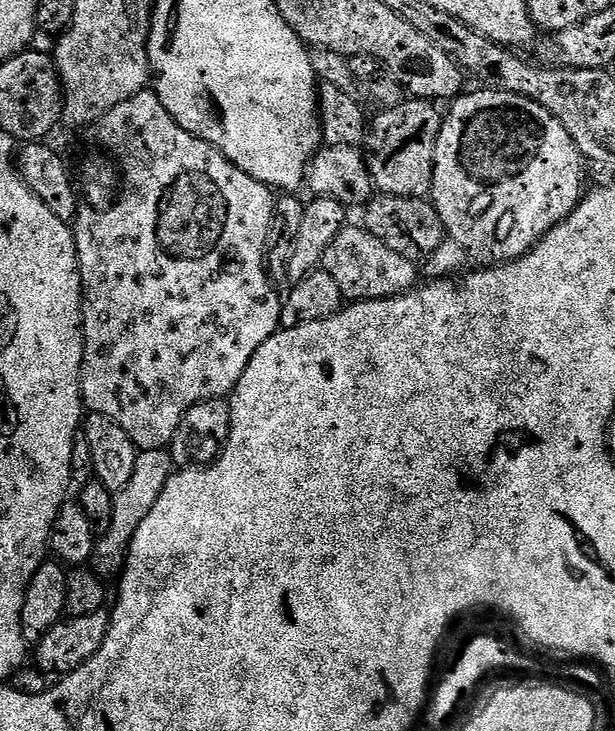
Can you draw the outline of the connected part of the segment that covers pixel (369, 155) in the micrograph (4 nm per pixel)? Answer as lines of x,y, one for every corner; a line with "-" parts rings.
408,98
405,99
403,104
377,111
377,116
375,117
373,115
371,117
368,139
366,141
366,159
368,162
368,169
372,175
372,182
377,193
385,196
405,196
406,198
414,198
415,200
427,197
429,193
431,193
432,179
434,178
434,162
436,161
436,143
438,142
438,134
440,133
440,125
442,123
442,112
439,112
436,108
439,107
437,107
433,101

